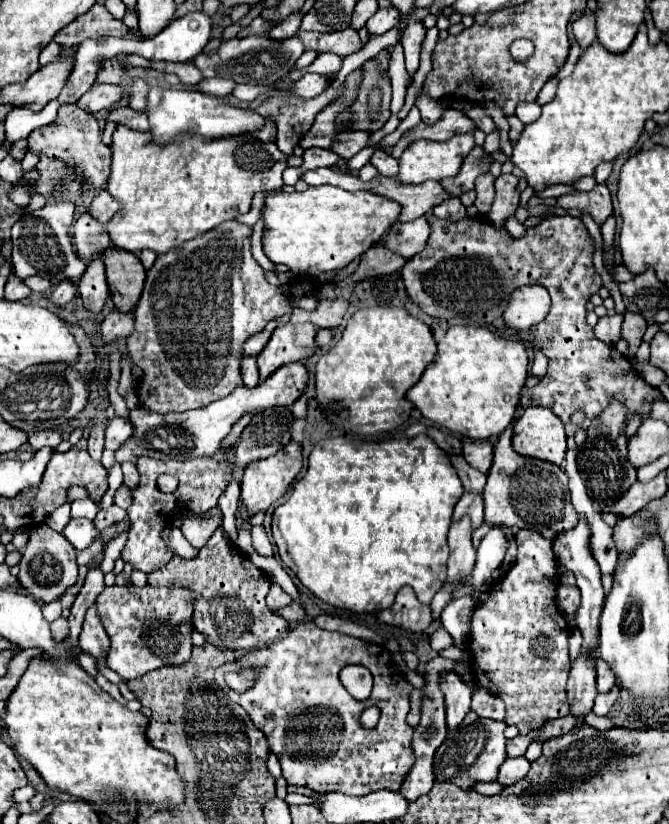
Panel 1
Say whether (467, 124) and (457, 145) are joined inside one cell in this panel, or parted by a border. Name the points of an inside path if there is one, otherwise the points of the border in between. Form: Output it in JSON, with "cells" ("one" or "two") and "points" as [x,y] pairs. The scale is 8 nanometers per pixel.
{"cells":"two","points":[[399,160],[413,141],[445,142],[452,138],[452,136],[472,133]]}

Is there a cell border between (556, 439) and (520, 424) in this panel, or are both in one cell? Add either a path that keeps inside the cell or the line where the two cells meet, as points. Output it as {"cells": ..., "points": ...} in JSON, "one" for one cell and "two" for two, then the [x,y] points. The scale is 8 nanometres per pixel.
{"cells":"one","points":[[539,432]]}

